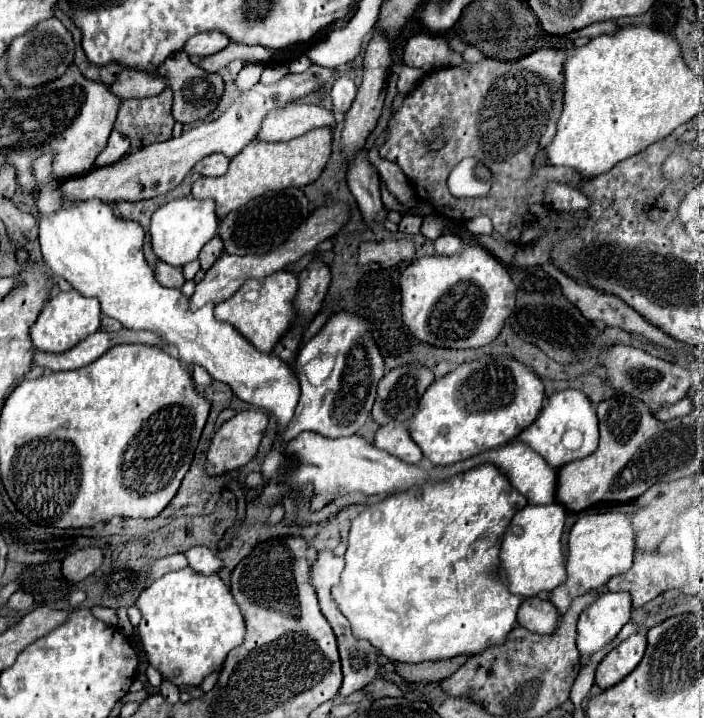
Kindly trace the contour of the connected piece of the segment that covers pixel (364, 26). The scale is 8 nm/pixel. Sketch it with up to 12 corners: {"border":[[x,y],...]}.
{"border":[[358,11],[346,29],[310,49],[322,67],[340,67],[360,55],[374,17]]}

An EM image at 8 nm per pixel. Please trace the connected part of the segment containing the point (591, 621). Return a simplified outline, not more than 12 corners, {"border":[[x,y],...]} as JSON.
{"border":[[602,591],[578,619],[586,659],[630,621],[632,597]]}

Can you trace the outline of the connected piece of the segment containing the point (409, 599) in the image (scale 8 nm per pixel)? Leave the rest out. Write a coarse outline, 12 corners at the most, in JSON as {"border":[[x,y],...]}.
{"border":[[484,463],[352,521],[332,599],[398,663],[504,643],[526,503]]}

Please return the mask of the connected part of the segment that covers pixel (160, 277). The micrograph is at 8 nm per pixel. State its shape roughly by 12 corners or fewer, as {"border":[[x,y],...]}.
{"border":[[164,261],[154,267],[160,285],[180,289],[184,285],[182,269]]}

